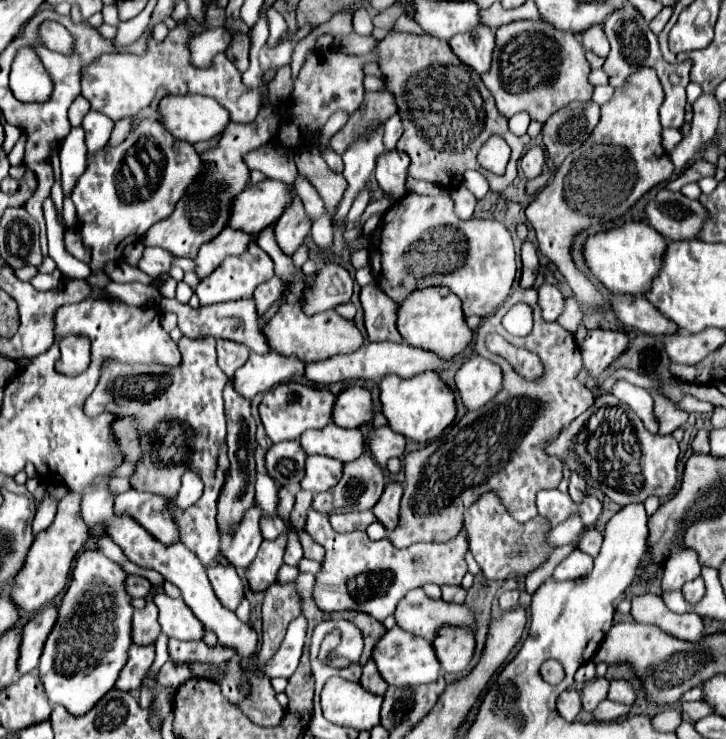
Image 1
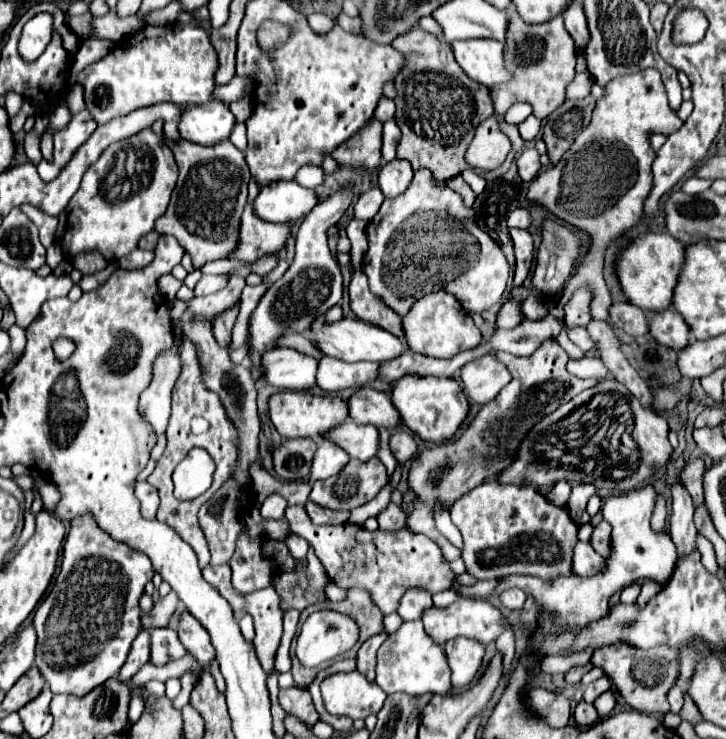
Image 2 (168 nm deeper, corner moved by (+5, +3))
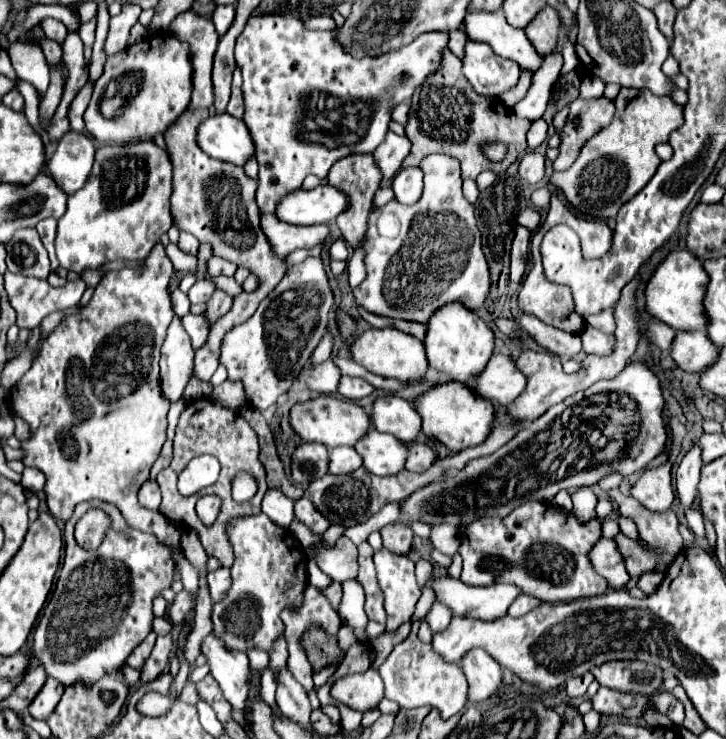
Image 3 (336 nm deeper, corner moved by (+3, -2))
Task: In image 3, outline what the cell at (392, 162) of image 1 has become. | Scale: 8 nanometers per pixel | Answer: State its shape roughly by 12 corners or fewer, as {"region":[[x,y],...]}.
{"region":[[405,168],[393,178],[395,198],[415,204],[423,192],[421,168]]}

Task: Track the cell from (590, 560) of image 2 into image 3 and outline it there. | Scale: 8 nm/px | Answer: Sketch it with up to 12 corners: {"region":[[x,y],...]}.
{"region":[[601,538],[589,554],[611,588],[629,582],[613,538]]}

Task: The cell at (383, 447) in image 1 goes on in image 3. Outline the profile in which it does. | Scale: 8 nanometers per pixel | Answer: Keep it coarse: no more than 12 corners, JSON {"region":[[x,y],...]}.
{"region":[[409,444],[409,460],[405,468],[425,472],[439,452],[429,444]]}

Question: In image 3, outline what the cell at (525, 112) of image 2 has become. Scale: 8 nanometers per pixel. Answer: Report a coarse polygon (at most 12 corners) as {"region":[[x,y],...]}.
{"region":[[561,22],[557,50],[531,76],[531,86],[515,106],[527,120],[543,116],[551,88],[563,66],[561,44],[567,30]]}

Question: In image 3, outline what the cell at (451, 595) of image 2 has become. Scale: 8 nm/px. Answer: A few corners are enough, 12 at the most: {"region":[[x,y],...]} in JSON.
{"region":[[433,604],[425,616],[431,632],[445,630],[451,622],[449,608]]}

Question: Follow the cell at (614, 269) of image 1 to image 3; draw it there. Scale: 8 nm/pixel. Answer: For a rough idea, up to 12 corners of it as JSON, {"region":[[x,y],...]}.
{"region":[[671,252],[647,284],[647,310],[675,330],[703,330],[709,276]]}

